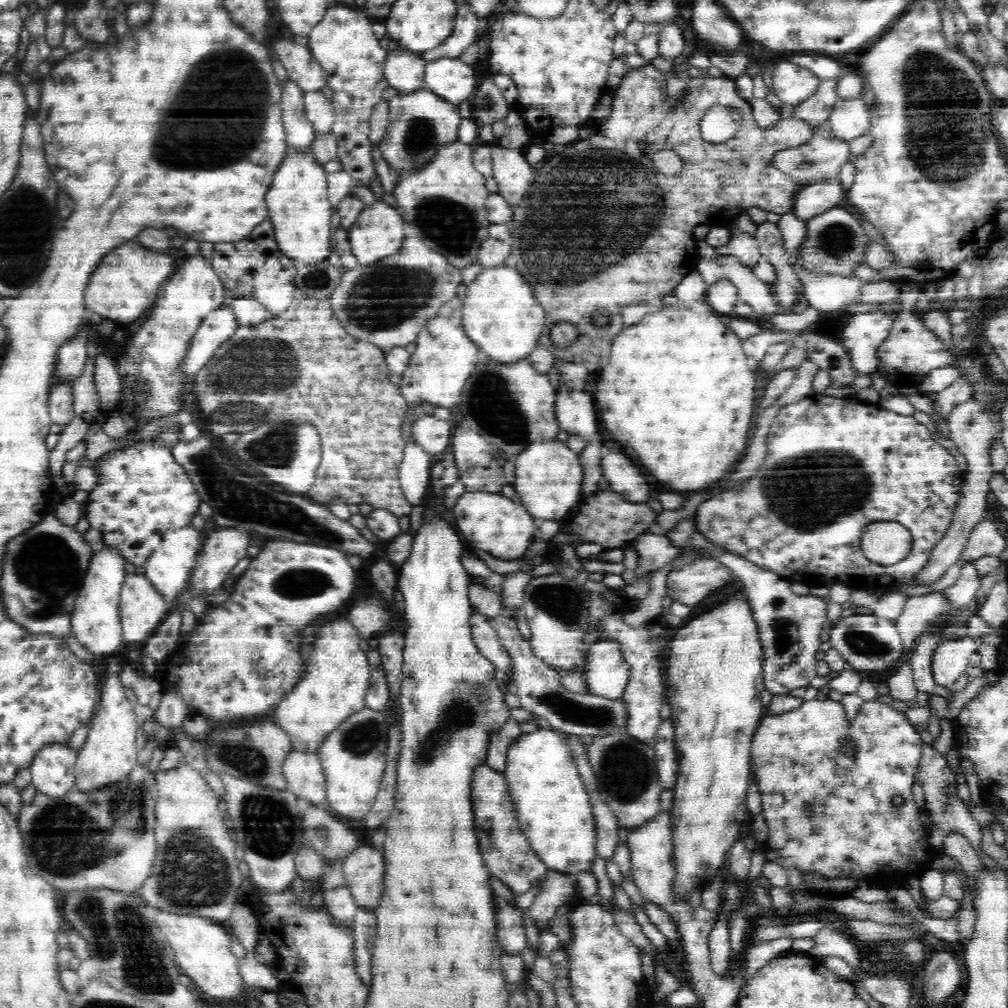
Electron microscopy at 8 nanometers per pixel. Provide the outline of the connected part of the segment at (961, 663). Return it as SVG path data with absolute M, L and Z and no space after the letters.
M966 637L940 643L933 653L932 662L936 684L950 688L962 674L966 673L966 669L970 667L969 658L980 645L983 645L981 637Z

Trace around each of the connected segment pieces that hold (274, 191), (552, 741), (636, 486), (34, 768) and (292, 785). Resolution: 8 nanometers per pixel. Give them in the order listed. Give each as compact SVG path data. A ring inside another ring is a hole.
M289 151L283 163L280 164L279 170L272 180L272 186L265 196L268 220L272 223L277 248L295 263L318 264L318 262L328 261L333 250L330 240L332 240L334 230L330 227L330 220L332 220L335 208L331 205L327 194L326 174L327 172L322 165L317 163L311 153Z
M540 724L536 732L522 734L507 750L506 768L503 770L508 783L508 792L511 796L516 816L519 820L519 829L529 840L532 850L538 858L546 864L548 869L566 875L575 876L578 872L589 870L596 852L596 826L592 818L592 806L588 802L586 788L576 768L574 756L564 734Z
M610 452L601 458L601 471L609 484L609 490L617 492L631 503L646 503L648 482L640 470L618 452Z
M70 745L44 747L31 762L31 785L37 792L56 798L75 790L77 754Z
M292 749L281 764L287 780L286 790L298 798L309 800L314 805L327 800L327 780L317 753Z

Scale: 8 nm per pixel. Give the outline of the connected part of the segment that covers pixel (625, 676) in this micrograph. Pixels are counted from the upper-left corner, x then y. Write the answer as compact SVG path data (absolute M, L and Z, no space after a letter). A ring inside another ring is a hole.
M601 638L591 645L588 652L588 664L583 672L583 676L586 676L587 693L604 698L623 698L631 670L628 667L628 661L623 658L622 644L616 640Z

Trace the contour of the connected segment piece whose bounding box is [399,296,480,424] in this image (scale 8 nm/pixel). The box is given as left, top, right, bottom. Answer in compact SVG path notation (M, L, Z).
M458 297L450 299L439 310L439 314L432 317L426 326L420 331L416 340L416 350L411 355L410 364L401 375L399 385L402 395L407 401L409 418L411 424L421 416L425 410L422 403L430 404L433 407L451 408L454 404L460 403L460 395L463 386L471 378L478 362L480 347L476 346L468 338L462 326L463 301Z

